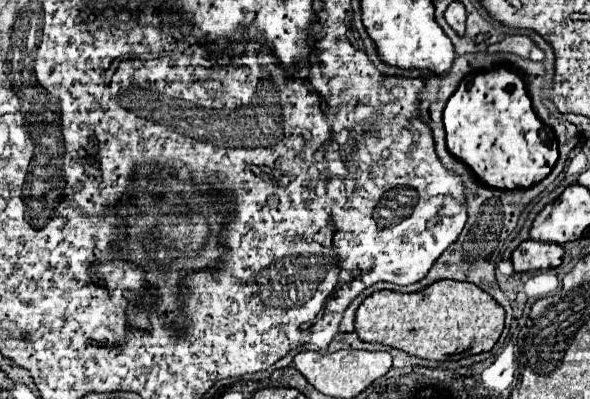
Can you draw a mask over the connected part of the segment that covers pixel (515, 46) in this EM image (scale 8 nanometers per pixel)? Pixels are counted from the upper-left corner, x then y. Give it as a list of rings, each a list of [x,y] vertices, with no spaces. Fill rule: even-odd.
[[[507,35],[503,41],[491,45],[487,49],[489,53],[515,53],[523,59],[531,59],[531,61],[541,61],[545,57],[545,53],[525,35]]]

